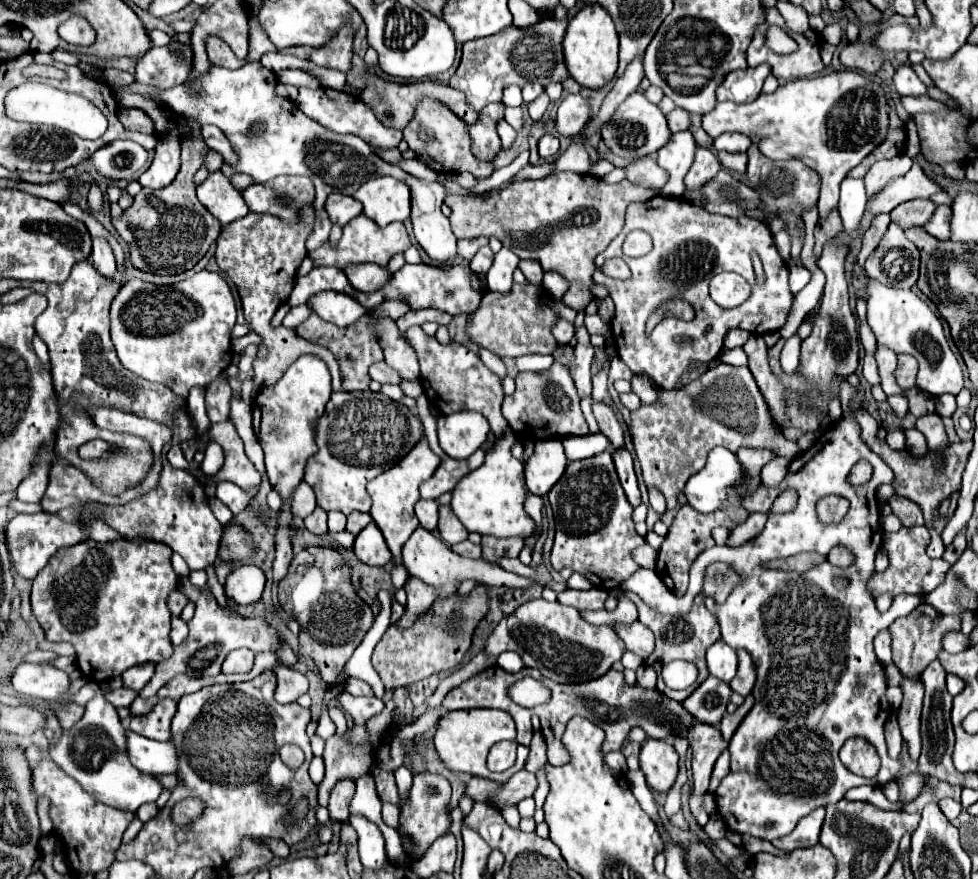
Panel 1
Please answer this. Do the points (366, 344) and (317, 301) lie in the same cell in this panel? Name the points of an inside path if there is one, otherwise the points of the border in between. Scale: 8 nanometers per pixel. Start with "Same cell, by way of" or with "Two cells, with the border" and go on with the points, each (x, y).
Two cells, with the border (311, 310), (316, 311), (324, 321), (329, 321), (338, 327), (353, 325), (365, 316)

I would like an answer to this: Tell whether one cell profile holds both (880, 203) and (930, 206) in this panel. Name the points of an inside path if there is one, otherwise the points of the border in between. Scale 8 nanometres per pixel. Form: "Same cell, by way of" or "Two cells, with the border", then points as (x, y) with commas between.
Two cells, with the border (890, 214), (896, 207), (898, 207), (898, 205), (904, 204), (908, 201), (912, 201), (912, 199), (930, 199)

